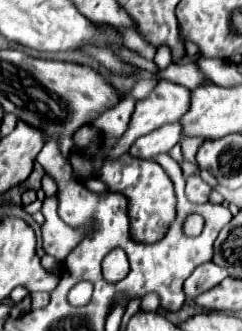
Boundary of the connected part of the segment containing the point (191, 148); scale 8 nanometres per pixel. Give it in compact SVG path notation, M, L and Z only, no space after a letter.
M181 139L181 147L183 147L183 155L187 161L191 161L197 165L195 155L199 149L199 145L203 143L203 139Z

